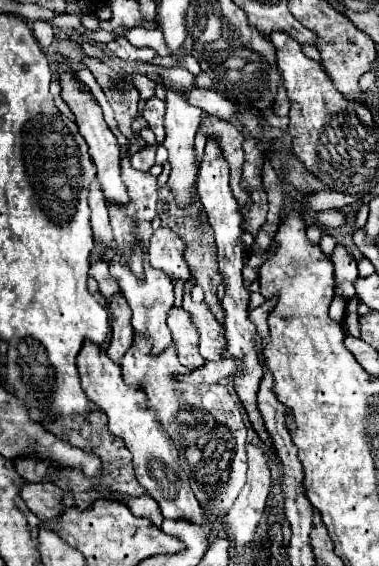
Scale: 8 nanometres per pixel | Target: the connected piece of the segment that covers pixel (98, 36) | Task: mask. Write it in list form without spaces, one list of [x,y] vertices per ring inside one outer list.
[[[81,26],[80,28],[75,29],[75,31],[80,34],[80,35],[84,35],[86,37],[88,37],[91,40],[94,40],[96,42],[110,42],[116,38],[118,38],[118,36],[115,34],[114,31],[112,32],[107,32],[104,30],[99,30],[99,31],[95,31],[95,32],[91,32],[91,31],[87,31],[87,29],[85,29],[84,26]]]

